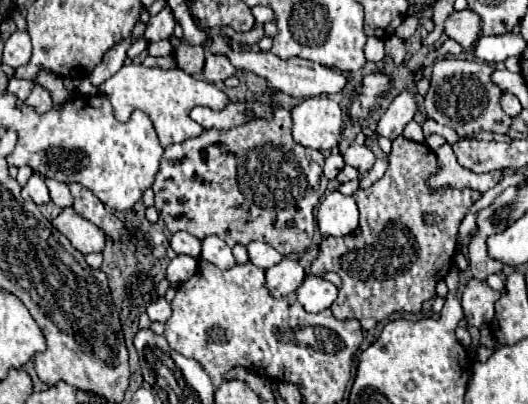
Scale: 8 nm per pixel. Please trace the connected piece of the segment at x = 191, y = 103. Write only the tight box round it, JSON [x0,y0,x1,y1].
[99,64,227,148]

